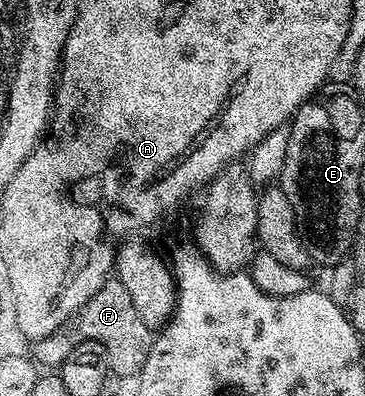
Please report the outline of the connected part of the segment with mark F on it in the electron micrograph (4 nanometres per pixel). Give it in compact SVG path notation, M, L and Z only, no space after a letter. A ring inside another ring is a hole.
M112 277L100 286L98 293L94 293L94 297L90 297L80 306L78 317L73 318L70 325L61 327L60 330L44 339L35 340L34 359L41 368L59 369L66 361L66 357L70 357L70 349L74 349L74 345L78 345L83 339L98 341L98 345L106 349L113 376L136 377L146 365L146 357L150 357L153 338L153 332L134 309L133 298L126 293L125 286L116 277Z

